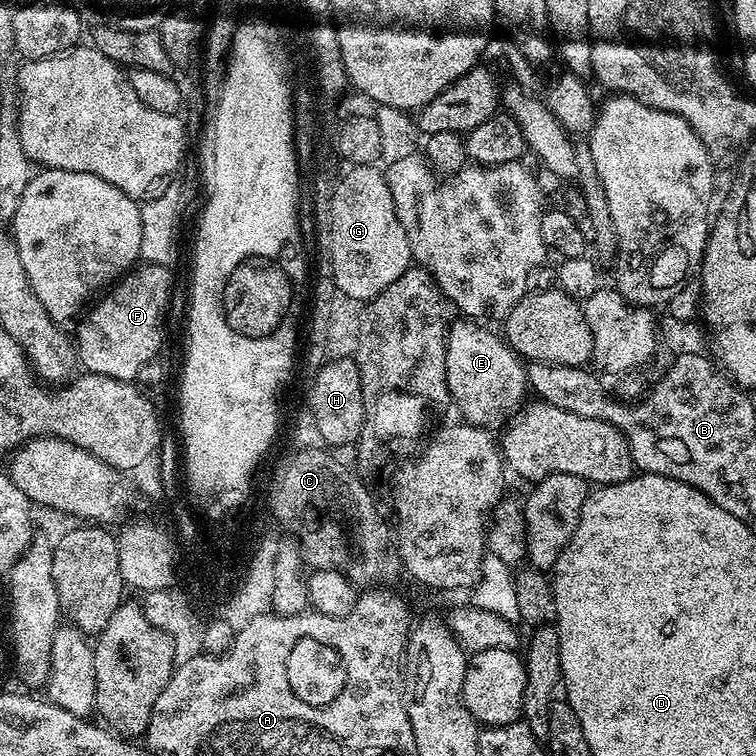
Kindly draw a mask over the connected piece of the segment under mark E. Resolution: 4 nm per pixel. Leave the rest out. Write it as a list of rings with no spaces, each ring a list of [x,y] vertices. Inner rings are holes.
[[[459,318],[446,332],[446,374],[448,375],[449,397],[460,407],[465,421],[477,426],[483,425],[484,408],[492,404],[492,399],[525,399],[528,373],[521,357],[508,347],[503,335],[483,328],[483,323],[472,318]]]

